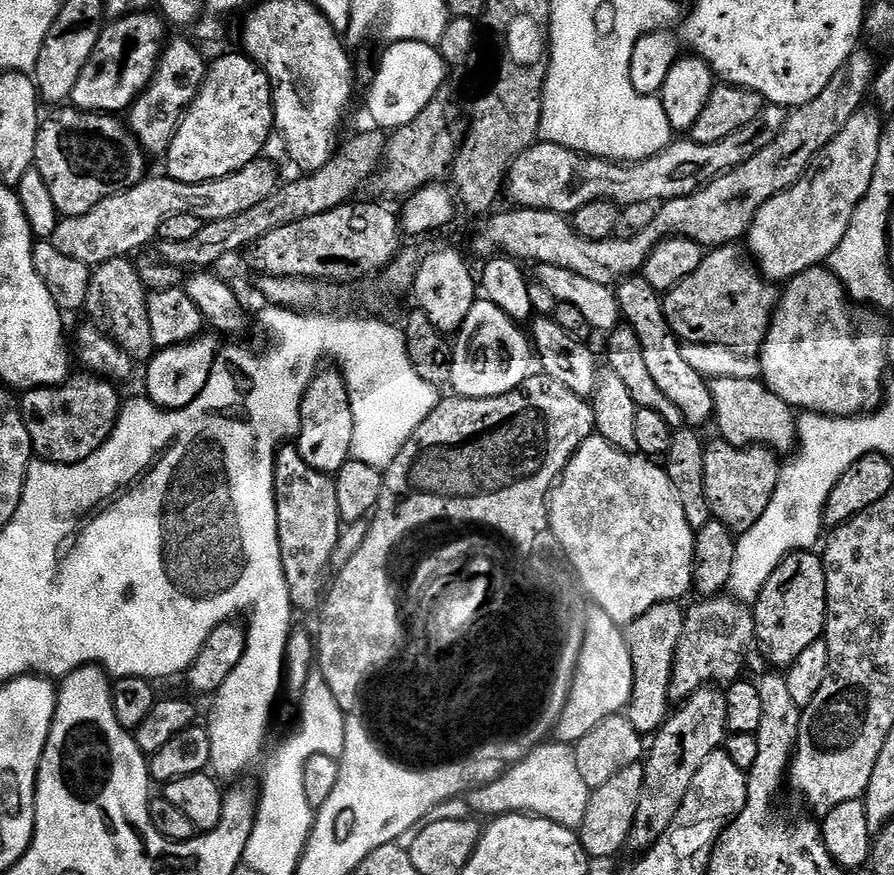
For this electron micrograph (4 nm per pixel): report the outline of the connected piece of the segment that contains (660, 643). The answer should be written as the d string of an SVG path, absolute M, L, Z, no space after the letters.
M665 602L650 606L635 622L627 625L624 637L630 650L634 666L634 690L626 709L630 726L641 734L655 734L664 725L670 715L670 678L674 666L674 654L678 638L682 638L684 629L683 607L676 602Z

